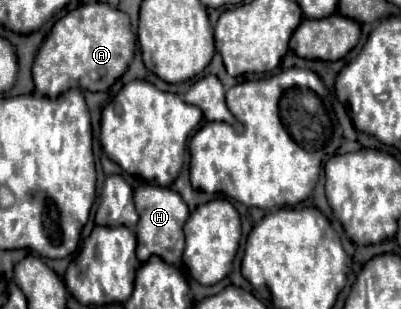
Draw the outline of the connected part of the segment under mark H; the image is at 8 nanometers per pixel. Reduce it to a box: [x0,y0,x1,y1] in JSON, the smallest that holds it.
[135,184,189,264]

